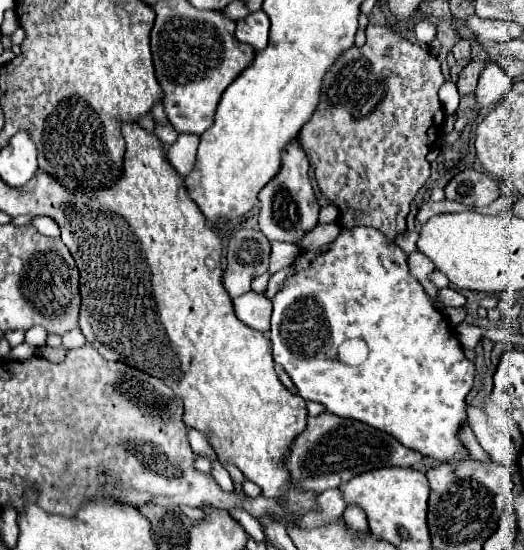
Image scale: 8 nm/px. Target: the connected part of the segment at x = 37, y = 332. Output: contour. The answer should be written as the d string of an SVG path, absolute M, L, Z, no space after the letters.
M32 327L26 331L26 343L32 347L44 347L46 343L46 329L44 327Z

